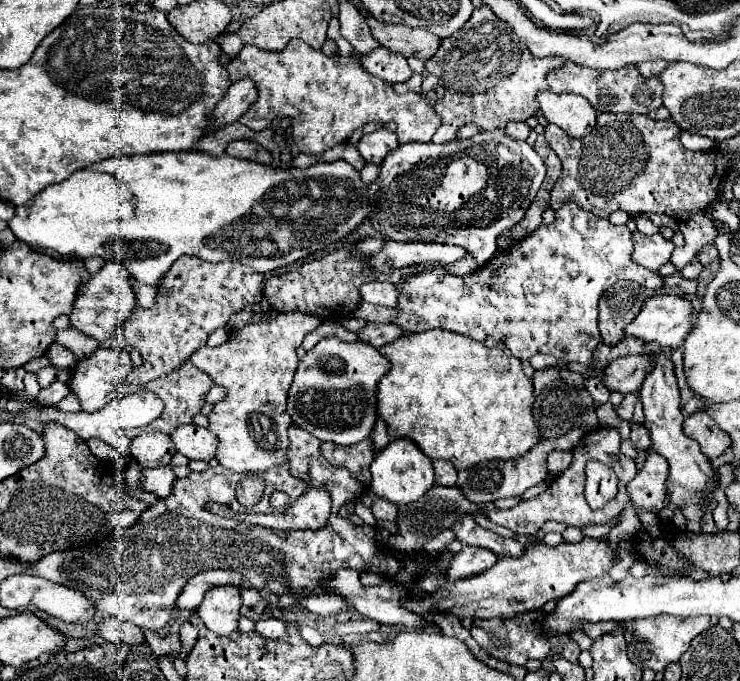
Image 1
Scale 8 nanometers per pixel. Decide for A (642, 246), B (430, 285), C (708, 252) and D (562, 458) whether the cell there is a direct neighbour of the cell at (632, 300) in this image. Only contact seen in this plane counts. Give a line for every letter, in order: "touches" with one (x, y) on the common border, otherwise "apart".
A: apart
B: touches (602, 295)
C: apart
D: apart

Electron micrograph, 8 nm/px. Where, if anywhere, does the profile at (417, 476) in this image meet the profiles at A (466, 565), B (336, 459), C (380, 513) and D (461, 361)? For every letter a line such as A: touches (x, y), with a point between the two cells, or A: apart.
A: apart
B: touches (369, 470)
C: touches (388, 500)
D: touches (416, 445)

